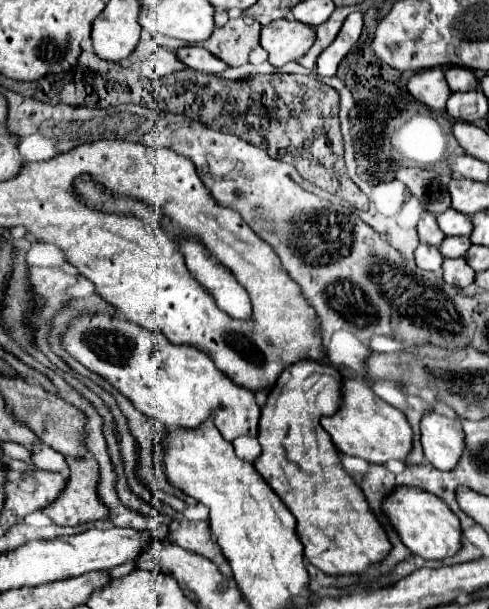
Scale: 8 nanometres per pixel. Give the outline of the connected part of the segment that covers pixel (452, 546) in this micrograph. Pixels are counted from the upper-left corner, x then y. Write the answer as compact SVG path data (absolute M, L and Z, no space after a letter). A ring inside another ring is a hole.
M403 486L395 490L387 500L383 502L383 510L389 516L393 528L399 532L401 542L417 556L425 560L445 560L455 556L463 548L463 530L459 518L449 510L449 506L435 498L433 494L427 494L425 490L415 490L413 486Z

